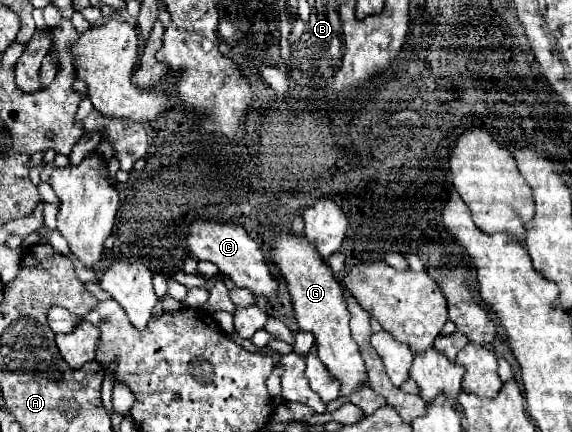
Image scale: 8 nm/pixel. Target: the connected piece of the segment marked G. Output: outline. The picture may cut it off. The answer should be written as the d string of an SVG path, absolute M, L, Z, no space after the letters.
M281 232L281 238L277 234L269 250L271 250L269 260L279 268L287 284L299 328L305 332L313 332L321 362L327 368L331 368L331 374L335 378L339 378L341 394L349 396L357 392L359 388L363 388L367 374L365 374L363 358L359 354L359 346L355 344L349 332L347 302L343 302L343 288L339 280L333 276L331 268L323 262L323 258L319 258L315 246L305 236L297 236L293 232Z

